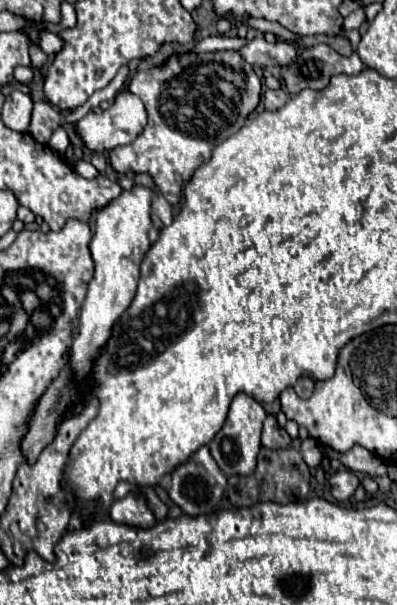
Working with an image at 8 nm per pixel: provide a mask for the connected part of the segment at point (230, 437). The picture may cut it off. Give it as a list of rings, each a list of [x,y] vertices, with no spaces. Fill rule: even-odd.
[[[240,392],[232,400],[230,412],[228,412],[228,424],[224,424],[222,430],[208,444],[210,454],[216,460],[216,464],[220,466],[220,470],[224,472],[224,476],[246,476],[246,474],[254,472],[256,456],[260,452],[260,446],[262,446],[260,444],[260,432],[262,432],[264,418],[266,418],[266,412],[254,398]]]

